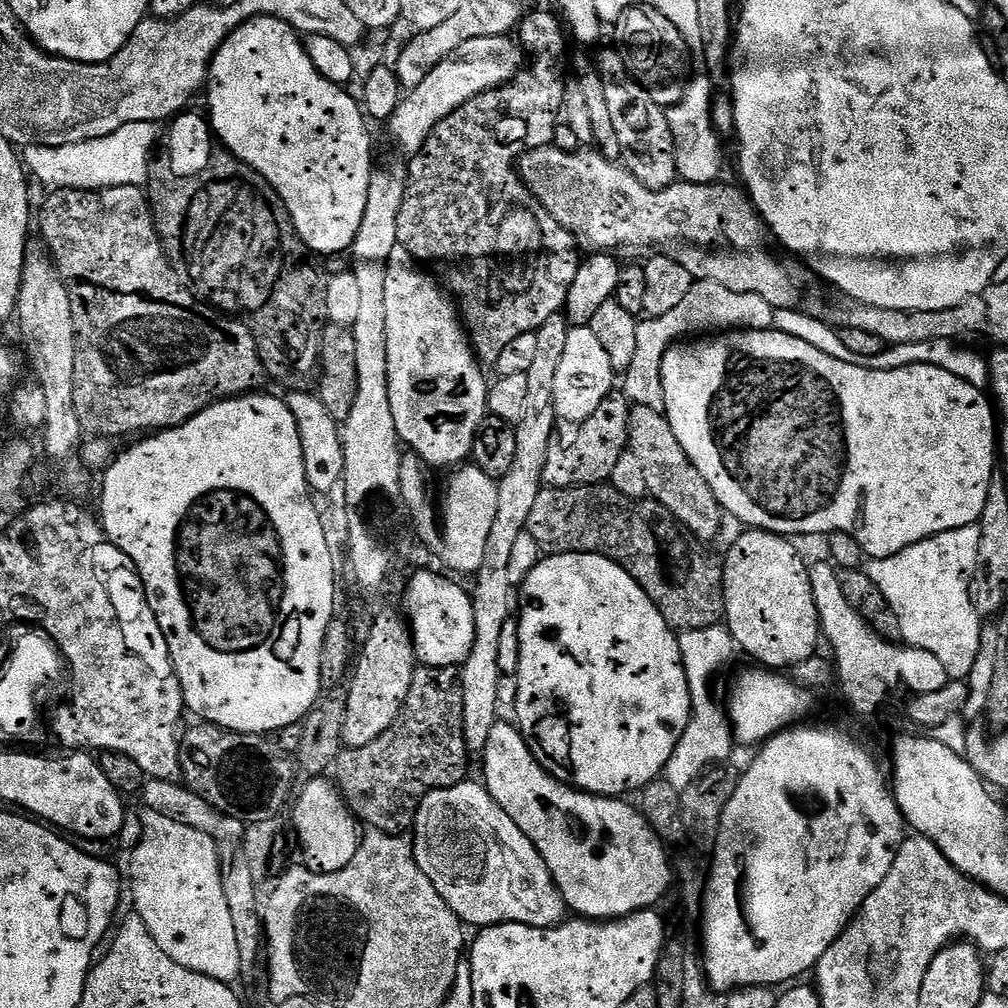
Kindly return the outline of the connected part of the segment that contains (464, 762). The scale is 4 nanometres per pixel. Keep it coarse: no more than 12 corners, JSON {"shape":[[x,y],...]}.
{"shape":[[417,667],[394,722],[344,748],[334,783],[361,825],[400,834],[465,783],[460,677]]}

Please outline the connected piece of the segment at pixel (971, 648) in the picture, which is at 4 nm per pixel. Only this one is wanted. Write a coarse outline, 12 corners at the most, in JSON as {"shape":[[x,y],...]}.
{"shape":[[979,523],[866,571],[903,643],[967,681],[982,618],[970,602]]}

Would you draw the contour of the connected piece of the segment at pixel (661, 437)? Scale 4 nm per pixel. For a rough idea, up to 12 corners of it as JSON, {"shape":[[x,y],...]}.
{"shape":[[632,405],[648,496],[701,542],[726,513],[663,412]]}

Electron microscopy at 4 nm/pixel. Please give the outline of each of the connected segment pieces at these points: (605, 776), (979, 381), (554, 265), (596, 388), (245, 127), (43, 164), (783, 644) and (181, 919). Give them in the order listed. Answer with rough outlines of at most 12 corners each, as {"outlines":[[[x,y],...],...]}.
{"outlines":[[[610,558],[518,588],[516,717],[555,780],[639,793],[692,717]],[[776,309],[773,327],[842,362],[874,370],[930,364],[981,390],[988,360],[953,341],[891,345],[861,358],[802,310]],[[555,11],[530,60],[407,165],[397,245],[484,366],[563,309],[582,263],[514,167],[557,139]],[[590,326],[569,329],[554,384],[559,421],[584,423],[616,373]],[[256,16],[212,59],[215,139],[305,249],[347,253],[374,171],[361,105]],[[156,124],[23,149],[48,190],[144,186]],[[744,530],[723,557],[741,653],[792,670],[822,644],[791,539]],[[143,814],[135,915],[186,970],[239,981],[217,841]]]}

